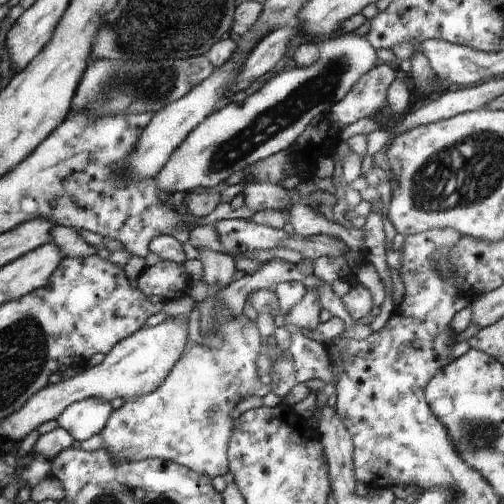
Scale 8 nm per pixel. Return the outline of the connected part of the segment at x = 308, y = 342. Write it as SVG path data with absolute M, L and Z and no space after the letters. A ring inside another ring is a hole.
M285 325L290 332L290 348L294 368L296 368L296 382L304 384L310 378L318 378L326 384L336 382L336 374L332 372L331 360L326 356L324 344L306 337L299 325Z

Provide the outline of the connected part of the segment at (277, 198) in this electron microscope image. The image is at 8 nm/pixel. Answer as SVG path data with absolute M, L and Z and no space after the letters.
M248 182L244 184L244 198L245 204L252 209L261 211L267 208L273 210L286 210L285 207L290 204L290 197L285 191L287 189L281 187L278 184L267 184L267 182Z

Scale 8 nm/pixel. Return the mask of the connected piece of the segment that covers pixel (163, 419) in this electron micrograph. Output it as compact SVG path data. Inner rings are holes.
M226 316L215 332L224 338L217 350L194 343L179 358L158 390L113 409L106 426L99 432L101 448L114 458L144 460L159 458L206 474L210 478L228 472L227 448L234 432L232 410L236 404L264 388L259 382L256 359L263 343L257 322L242 316Z

